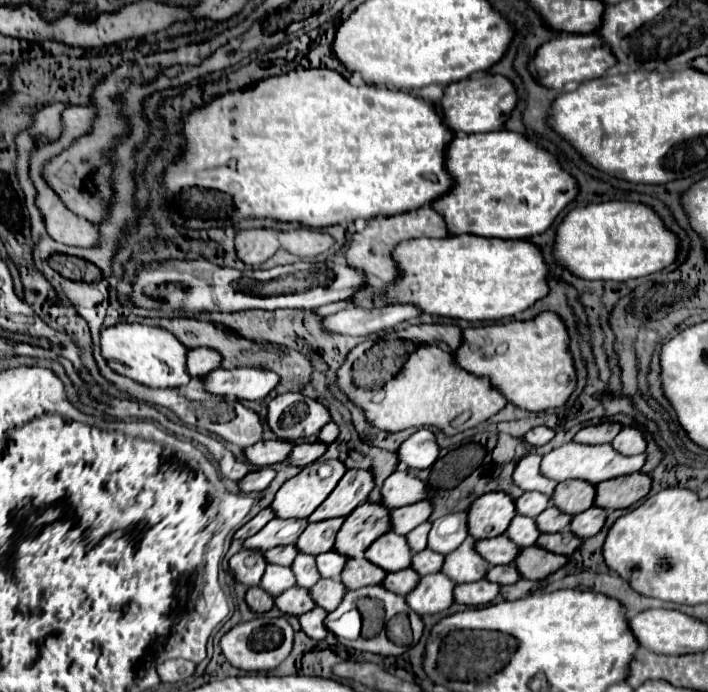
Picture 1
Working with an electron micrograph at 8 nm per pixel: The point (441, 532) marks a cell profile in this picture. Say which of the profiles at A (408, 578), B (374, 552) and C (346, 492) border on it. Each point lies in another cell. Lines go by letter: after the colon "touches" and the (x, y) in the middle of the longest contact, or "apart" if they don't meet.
A: apart
B: apart
C: apart

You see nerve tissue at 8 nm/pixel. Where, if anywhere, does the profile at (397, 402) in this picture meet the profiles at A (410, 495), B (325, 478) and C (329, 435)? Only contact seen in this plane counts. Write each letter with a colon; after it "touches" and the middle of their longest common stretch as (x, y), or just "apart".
A: apart
B: apart
C: apart

